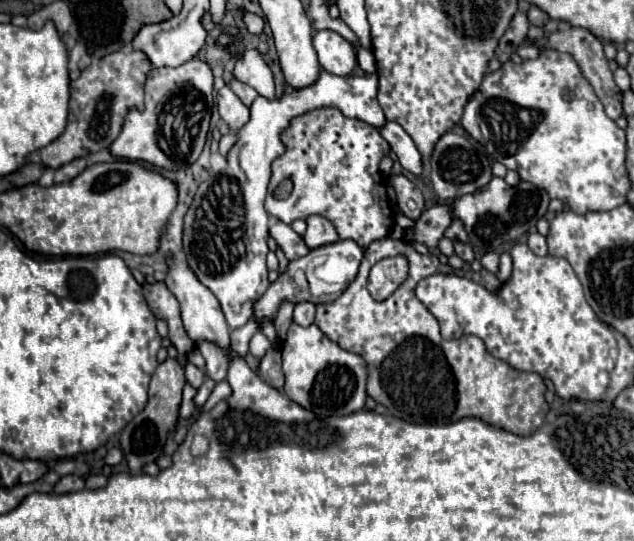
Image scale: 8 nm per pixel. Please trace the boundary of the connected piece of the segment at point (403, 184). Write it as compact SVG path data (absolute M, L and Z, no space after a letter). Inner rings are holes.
M391 175L391 177L389 177L389 185L391 185L391 187L395 189L395 193L397 193L397 205L399 205L399 209L401 209L407 217L417 219L419 213L423 211L423 195L421 195L421 191L419 191L405 175ZM409 201L415 201L415 203L417 203L417 211L411 211Z

